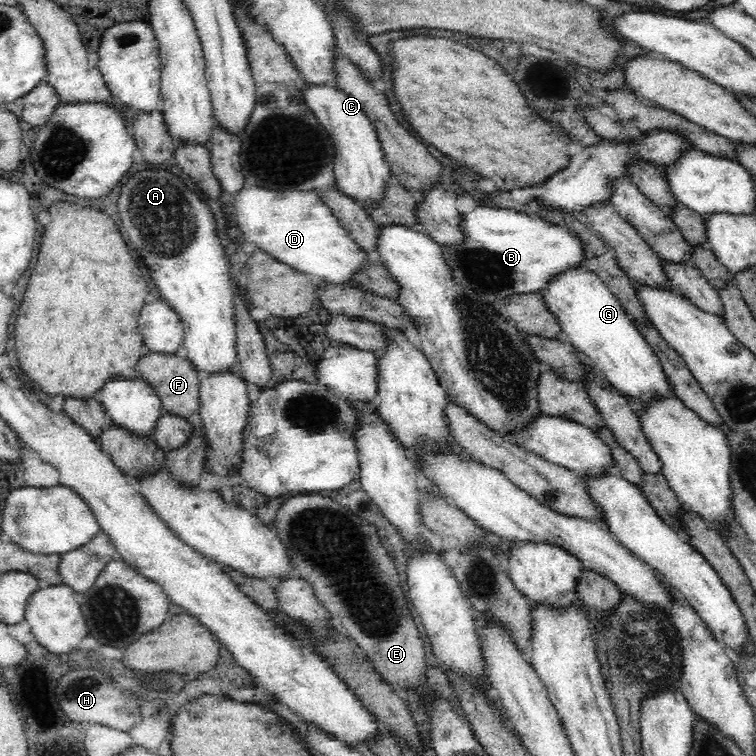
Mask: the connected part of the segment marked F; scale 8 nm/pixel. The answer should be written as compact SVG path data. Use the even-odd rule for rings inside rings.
M147 351L138 359L136 370L137 376L146 380L146 383L157 392L164 411L192 419L193 414L199 410L202 376L185 356L181 356L178 352Z

